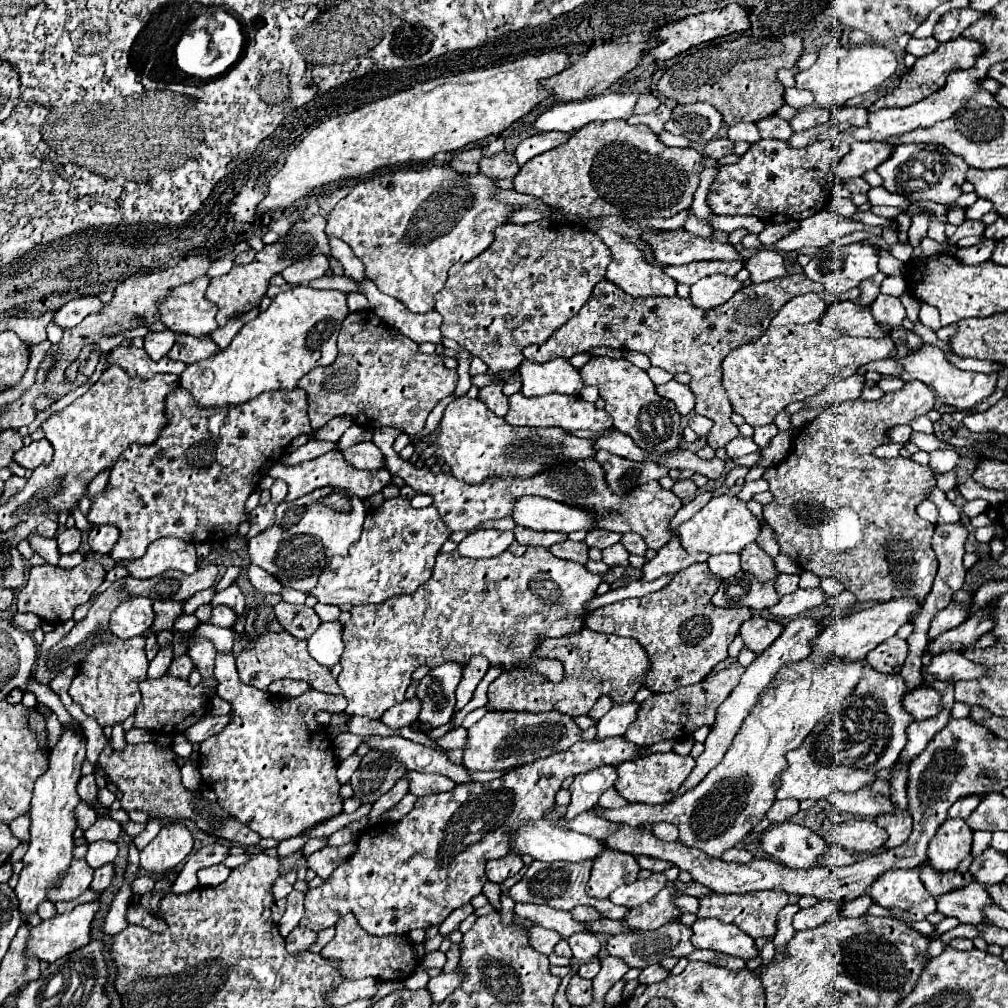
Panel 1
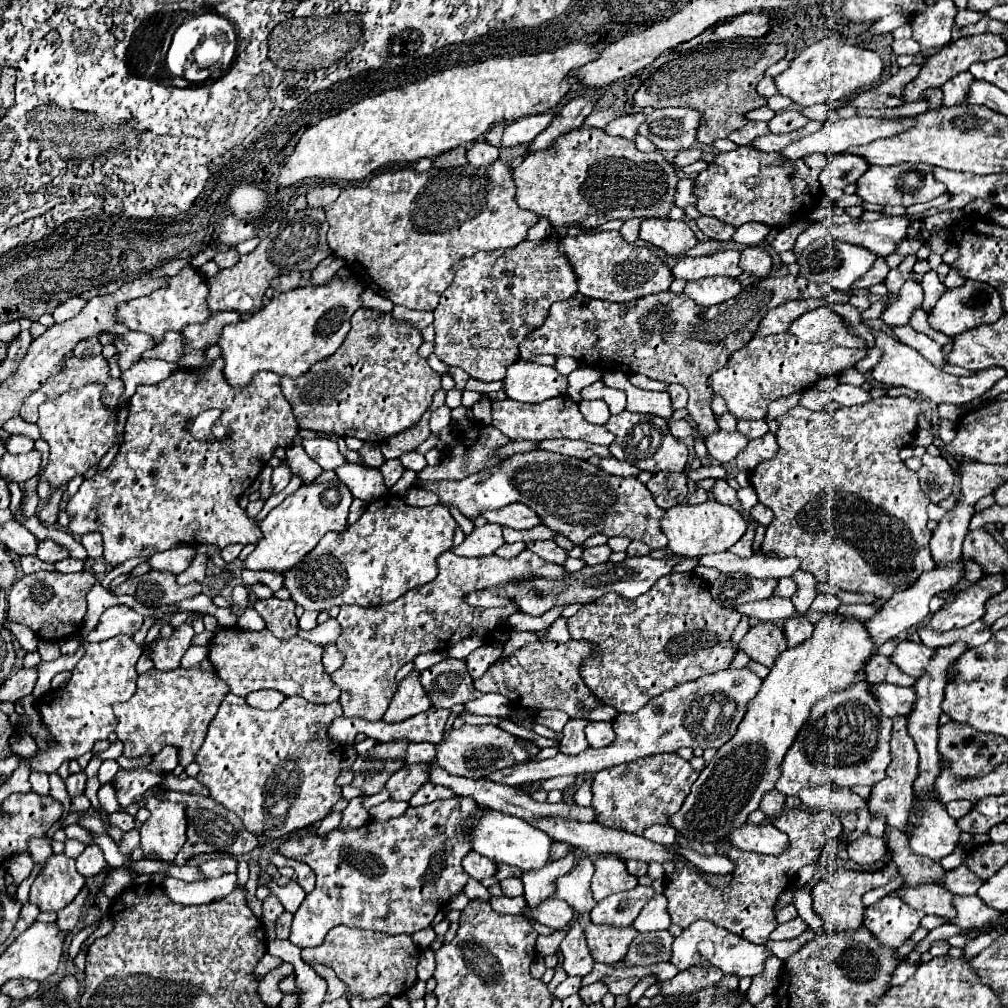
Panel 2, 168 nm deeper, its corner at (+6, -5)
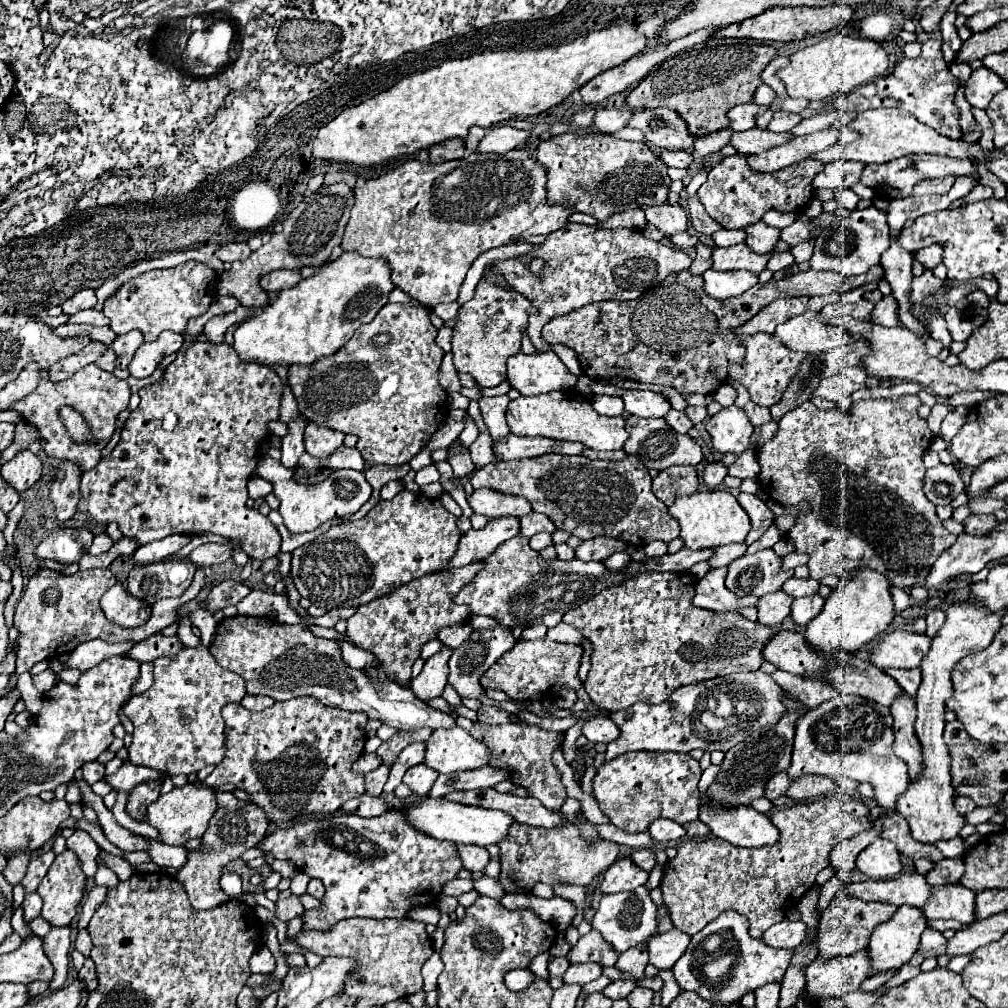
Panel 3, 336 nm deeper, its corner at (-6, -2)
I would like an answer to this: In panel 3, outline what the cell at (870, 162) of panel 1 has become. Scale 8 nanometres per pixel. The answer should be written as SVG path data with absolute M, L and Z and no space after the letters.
M837 160L825 164L823 172L813 178L813 188L845 188L861 180L861 174L867 164L855 160Z

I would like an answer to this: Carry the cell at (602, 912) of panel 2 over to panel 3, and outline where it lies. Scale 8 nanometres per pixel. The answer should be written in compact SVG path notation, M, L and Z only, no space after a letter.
M639 886L639 888L631 890L631 892L619 892L619 894L603 896L591 926L595 930L599 930L601 936L609 944L613 944L613 948L617 948L617 952L623 952L623 950L627 950L631 946L637 946L647 936L657 932L655 914L657 914L657 906L655 906L655 902L649 896L649 888L647 886Z

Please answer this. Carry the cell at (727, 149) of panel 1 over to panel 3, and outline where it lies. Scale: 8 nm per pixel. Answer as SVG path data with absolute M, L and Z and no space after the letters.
M665 150L665 152L661 152L661 160L665 160L667 166L689 168L689 164L693 162L693 154L685 152L685 150Z

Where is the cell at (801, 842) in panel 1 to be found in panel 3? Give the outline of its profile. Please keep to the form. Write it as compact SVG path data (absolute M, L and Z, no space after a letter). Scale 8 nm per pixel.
M711 764L711 766L703 772L703 776L701 776L701 780L699 780L699 790L701 790L701 810L699 810L699 820L701 820L703 824L707 824L707 826L711 828L711 832L713 832L717 838L727 840L727 842L731 842L731 844L735 844L735 846L759 848L759 846L769 846L769 844L775 844L781 836L779 836L779 830L777 830L777 828L773 826L773 822L769 820L769 816L759 814L759 812L757 812L757 810L753 810L753 808L711 810L711 808L707 808L707 806L705 806L705 802L707 802L705 790L707 790L707 786L715 780L717 772L719 772L719 766Z

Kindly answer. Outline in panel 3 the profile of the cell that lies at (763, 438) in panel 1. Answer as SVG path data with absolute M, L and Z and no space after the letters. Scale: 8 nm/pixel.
M749 402L749 404L745 406L745 412L747 412L747 416L749 416L749 420L751 420L753 426L763 426L763 424L767 424L767 422L771 420L769 408L759 408L759 406L753 404L753 402Z

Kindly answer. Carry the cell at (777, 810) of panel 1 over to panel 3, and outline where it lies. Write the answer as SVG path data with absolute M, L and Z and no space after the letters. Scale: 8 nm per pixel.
M779 772L779 774L773 776L773 780L769 780L765 798L775 800L775 798L779 798L779 796L785 796L787 790L789 790L789 786L791 786L791 780L789 780L787 772Z

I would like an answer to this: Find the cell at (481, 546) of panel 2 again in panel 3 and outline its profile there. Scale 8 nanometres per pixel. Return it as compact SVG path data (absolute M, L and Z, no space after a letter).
M493 518L483 530L469 530L459 542L459 550L447 568L465 566L473 560L485 560L499 544L519 534L519 518Z

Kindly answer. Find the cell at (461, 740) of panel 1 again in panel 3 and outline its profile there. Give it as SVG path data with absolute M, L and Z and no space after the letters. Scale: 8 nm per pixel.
M425 742L409 744L409 748L405 748L405 750L397 756L397 760L395 760L395 764L393 764L393 768L391 768L391 776L389 776L389 780L387 780L385 788L383 788L383 796L391 794L391 792L401 784L403 774L405 774L411 766L421 764L423 758L425 758Z

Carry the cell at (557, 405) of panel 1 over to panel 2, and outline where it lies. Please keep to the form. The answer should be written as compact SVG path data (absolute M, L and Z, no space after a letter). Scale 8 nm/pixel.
M559 395L553 399L547 399L537 405L527 405L527 403L517 403L513 399L505 401L493 401L493 427L497 427L505 437L511 441L541 441L541 439L555 439L555 437L565 437L565 439L581 439L587 443L595 445L611 445L615 435L607 431L603 425L591 425L583 419L579 413L577 403L569 395Z

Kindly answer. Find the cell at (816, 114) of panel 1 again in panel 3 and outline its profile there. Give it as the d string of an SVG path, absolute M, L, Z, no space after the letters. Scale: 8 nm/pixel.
M779 110L773 114L773 120L769 124L769 130L773 132L791 132L803 118L799 114L791 114L785 110Z

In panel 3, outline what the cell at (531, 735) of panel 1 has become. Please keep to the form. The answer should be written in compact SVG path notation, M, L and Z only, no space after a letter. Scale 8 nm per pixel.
M459 726L433 730L427 740L425 764L435 768L439 774L483 768L489 760L491 748Z

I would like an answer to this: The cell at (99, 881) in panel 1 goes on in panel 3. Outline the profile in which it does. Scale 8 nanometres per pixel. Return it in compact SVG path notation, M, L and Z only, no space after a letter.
M71 926L53 928L45 938L45 952L55 968L55 976L49 982L49 990L57 990L63 986L67 976L67 964L69 964L69 946L71 946Z

